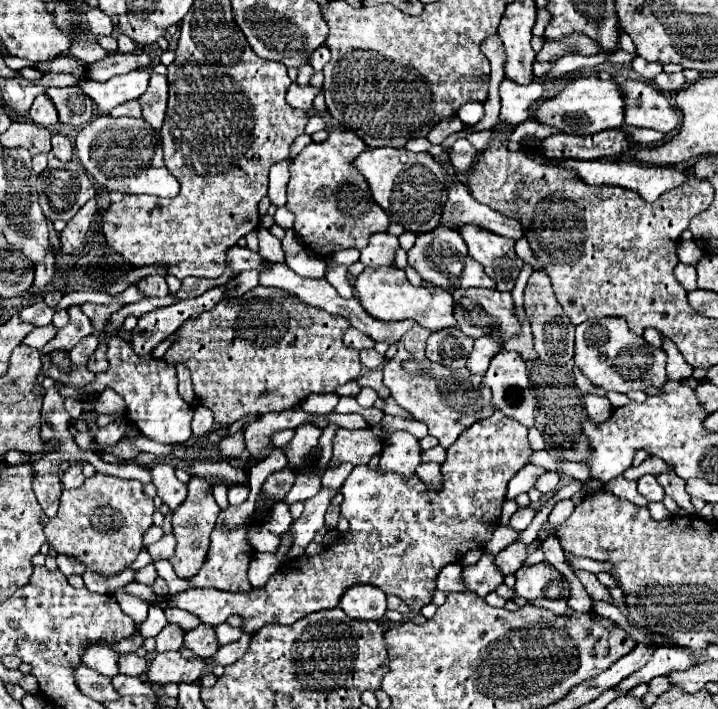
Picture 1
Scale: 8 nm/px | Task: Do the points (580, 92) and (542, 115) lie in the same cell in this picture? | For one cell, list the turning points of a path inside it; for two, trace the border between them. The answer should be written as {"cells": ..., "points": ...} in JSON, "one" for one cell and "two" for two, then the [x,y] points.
{"cells":"one","points":[[562,101]]}

